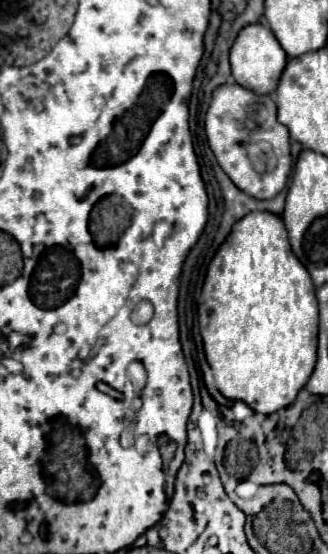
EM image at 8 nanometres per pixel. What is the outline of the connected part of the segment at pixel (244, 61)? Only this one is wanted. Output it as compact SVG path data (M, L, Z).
M263 23L245 25L239 31L239 35L231 47L231 53L229 53L233 79L257 95L265 95L277 87L277 77L281 77L281 69L285 67L285 61L287 61L285 51L281 49L279 41L273 37L271 29L265 27Z

